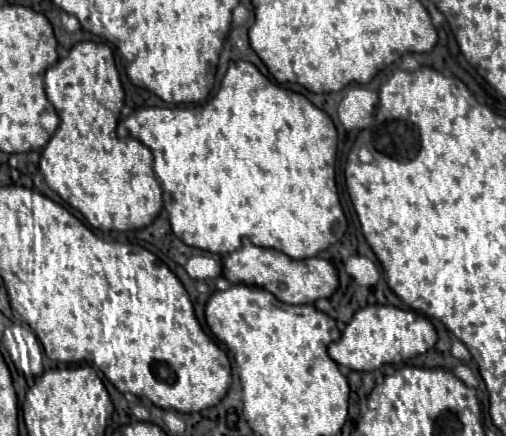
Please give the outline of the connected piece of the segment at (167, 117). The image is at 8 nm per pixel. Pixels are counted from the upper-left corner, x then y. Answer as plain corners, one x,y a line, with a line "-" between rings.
236,60
230,62
230,68
226,72
226,76
222,78
220,90
218,94
200,106
176,106
176,108
142,108
138,112
134,112
132,116
128,116
126,120
122,120
118,124
118,136
130,136
140,140
144,146
148,146
152,150
154,156
154,172
158,176
158,182
162,186
162,190
170,196
170,206
166,206
168,210
168,220
172,226
172,232
178,240
182,240
188,246
212,252
212,254
230,254
234,250
238,250
242,246
242,238
250,238
250,242
254,246
260,248
274,248
278,252
284,252
286,256
290,256
292,260
306,260
316,256
318,252
326,250
334,238
332,238
332,224
340,218
344,218
340,200
338,200
338,190
336,190
336,182
334,182
334,164
336,164
336,128
330,120
330,116
322,110
318,110
316,106
312,106
302,94
296,94
292,90
286,90
278,84
272,84
266,76
262,76
258,72
258,68
250,62
244,60

